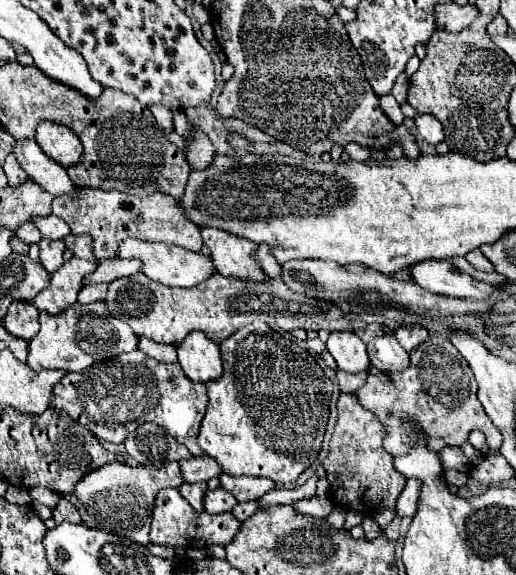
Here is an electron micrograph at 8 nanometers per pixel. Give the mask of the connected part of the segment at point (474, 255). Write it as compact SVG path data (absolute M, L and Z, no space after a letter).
M479 248L467 254L467 262L469 262L471 266L475 266L477 270L483 270L483 272L493 272L493 270L495 270L495 266L491 266L491 262L483 256L483 252L481 252Z

